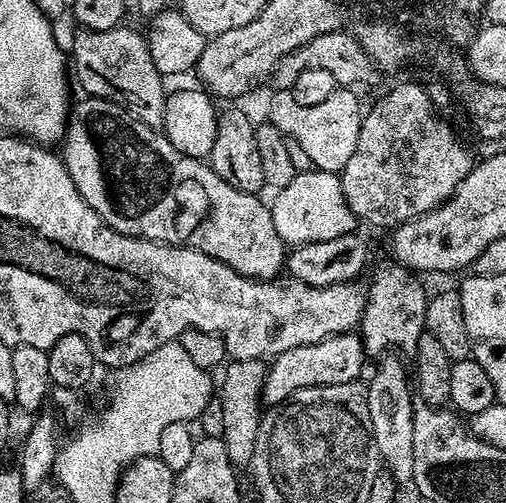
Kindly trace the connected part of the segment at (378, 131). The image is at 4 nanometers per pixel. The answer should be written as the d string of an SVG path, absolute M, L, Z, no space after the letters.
M397 84L386 96L381 96L361 118L359 142L355 142L355 154L351 154L347 166L339 173L343 186L343 198L351 206L358 221L378 224L386 230L425 215L435 210L463 182L471 167L469 152L465 144L449 129L445 122L437 122L433 128L434 117L426 89L420 84Z

